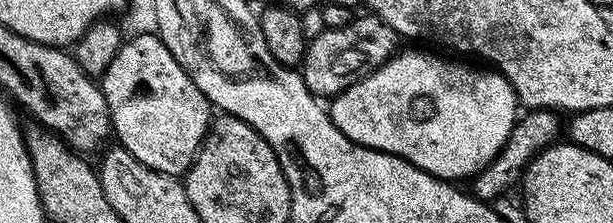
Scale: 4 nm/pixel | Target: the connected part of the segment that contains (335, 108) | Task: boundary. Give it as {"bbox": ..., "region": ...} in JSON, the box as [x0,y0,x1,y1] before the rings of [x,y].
{"bbox":[327,49,519,181],"region":[[[401,49],[398,50],[397,54],[389,58],[382,67],[376,67],[371,74],[364,75],[359,82],[351,85],[346,91],[340,91],[339,94],[332,96],[330,103],[333,104],[328,104],[327,110],[331,118],[333,118],[334,125],[353,143],[370,147],[376,151],[386,151],[392,155],[398,155],[400,159],[407,160],[411,165],[431,173],[437,179],[461,181],[457,179],[466,178],[465,180],[468,180],[476,175],[477,172],[482,171],[497,156],[499,149],[503,149],[511,129],[517,124],[519,118],[517,94],[513,92],[511,84],[502,77],[500,71],[496,69],[485,70],[489,71],[480,71],[479,68],[468,67],[465,63],[452,63],[449,59],[440,59],[437,55],[428,55],[425,51],[405,51],[405,49]]]}

